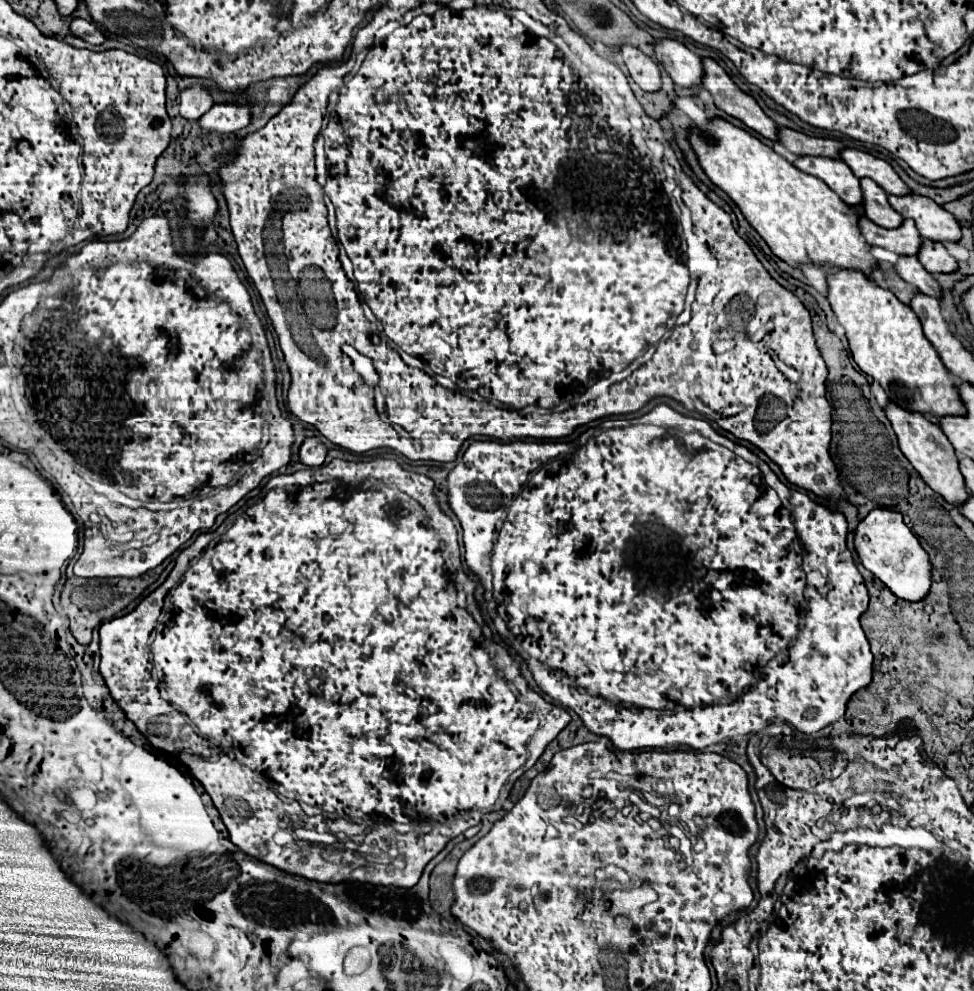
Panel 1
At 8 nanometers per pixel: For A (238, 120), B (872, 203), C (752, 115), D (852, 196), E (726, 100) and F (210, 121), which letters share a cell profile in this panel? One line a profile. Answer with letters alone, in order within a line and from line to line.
A F
B
C E
D

